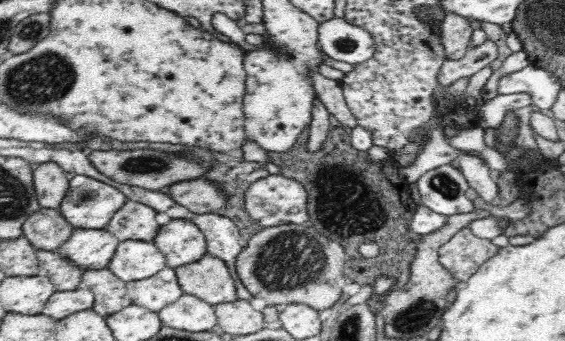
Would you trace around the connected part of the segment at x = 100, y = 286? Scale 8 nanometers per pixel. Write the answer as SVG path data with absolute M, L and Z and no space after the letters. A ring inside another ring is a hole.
M108 267L83 270L80 285L94 293L92 309L102 316L113 315L133 304L127 282L113 275Z

